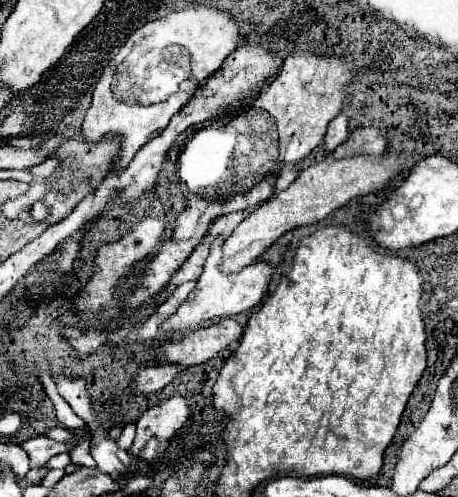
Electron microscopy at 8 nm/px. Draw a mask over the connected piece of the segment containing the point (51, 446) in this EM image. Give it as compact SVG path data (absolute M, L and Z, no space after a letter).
M34 437L22 443L22 449L28 453L30 459L30 469L38 469L42 465L48 463L50 457L58 455L58 453L68 453L80 439L72 441L72 443L56 443L50 437Z

